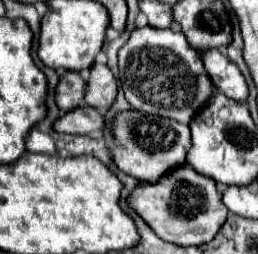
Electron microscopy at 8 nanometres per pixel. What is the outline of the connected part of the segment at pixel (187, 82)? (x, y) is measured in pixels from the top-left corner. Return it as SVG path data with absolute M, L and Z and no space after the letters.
M152 26L132 30L128 42L118 50L120 88L132 108L190 124L212 94L212 82L204 70L200 54L190 48L180 30L160 30Z

